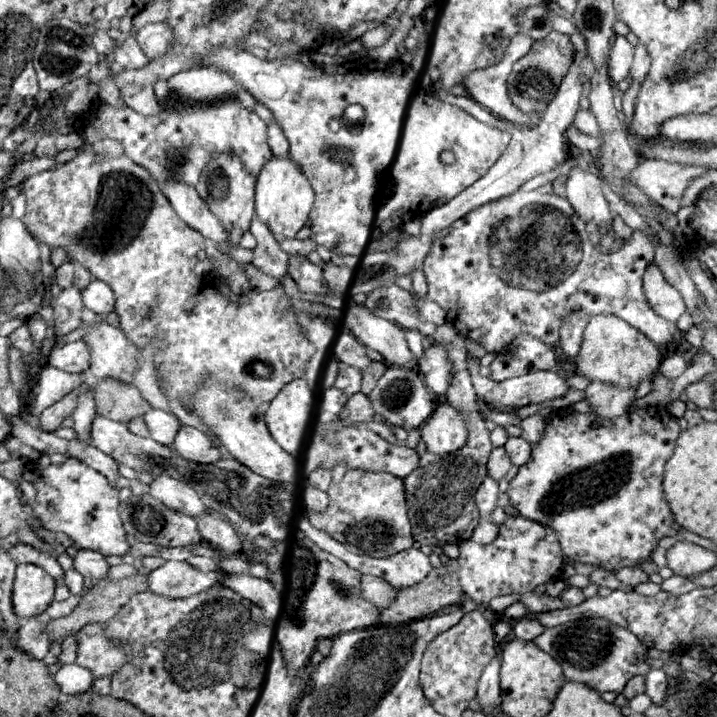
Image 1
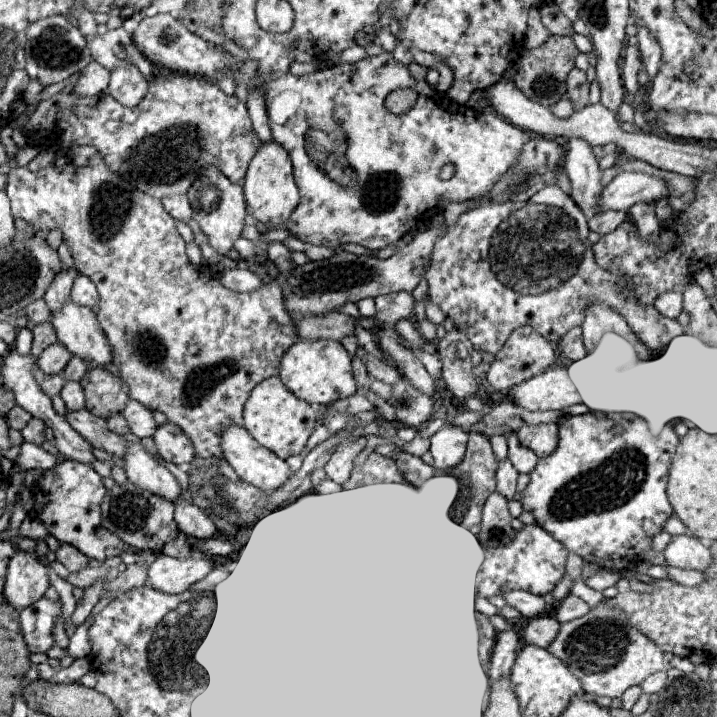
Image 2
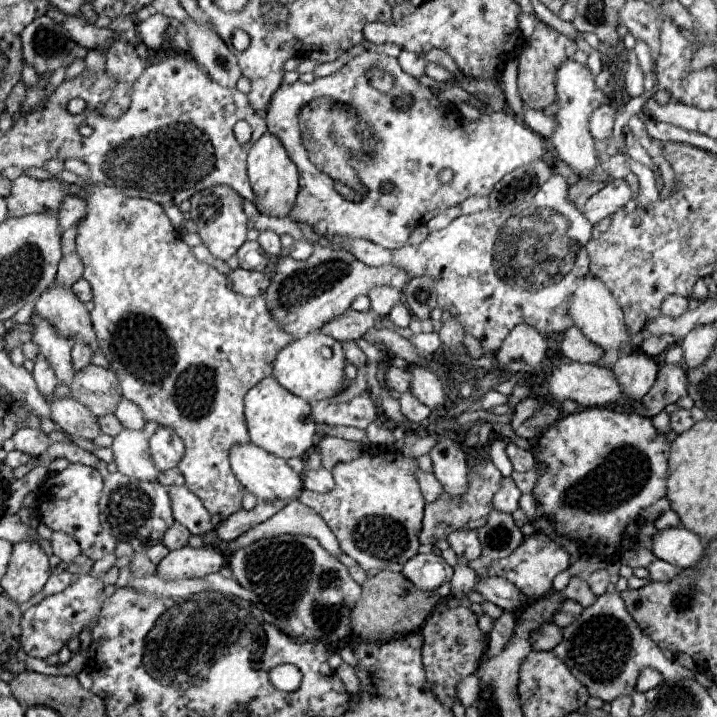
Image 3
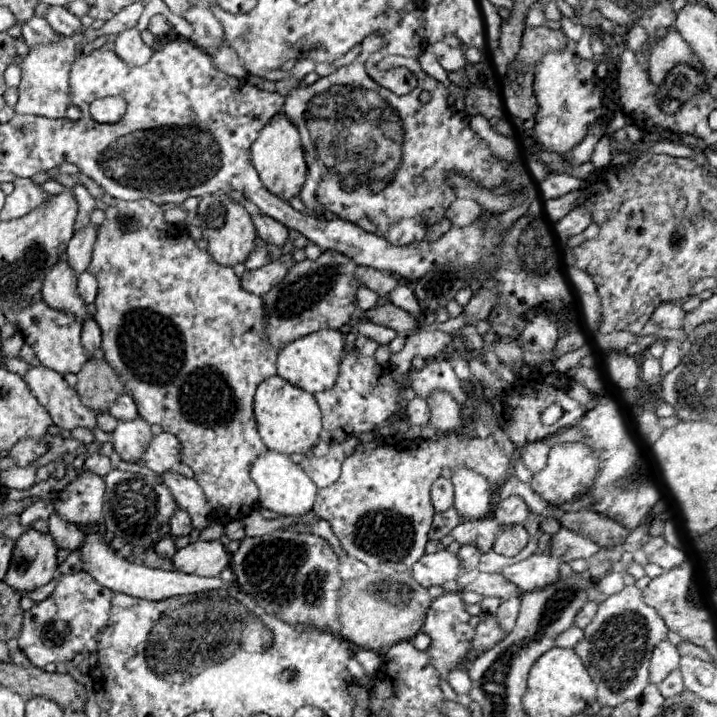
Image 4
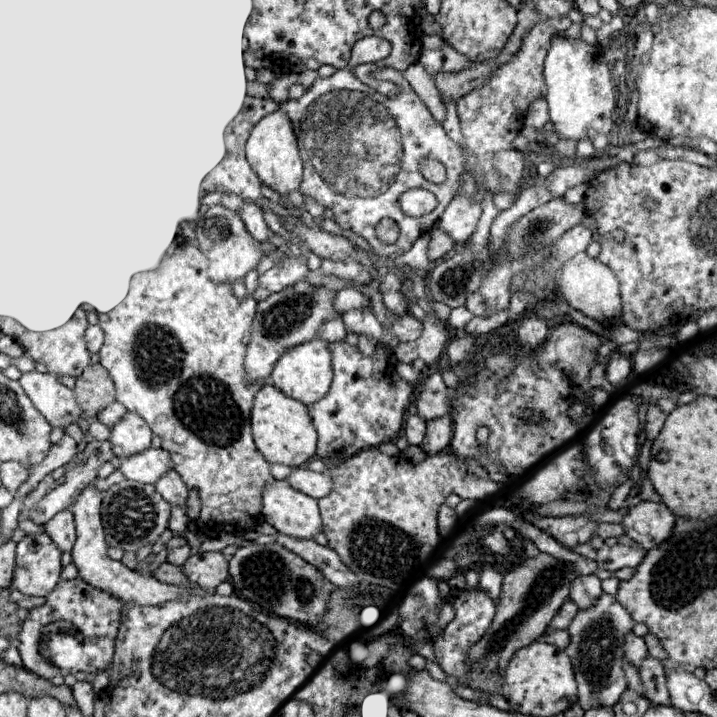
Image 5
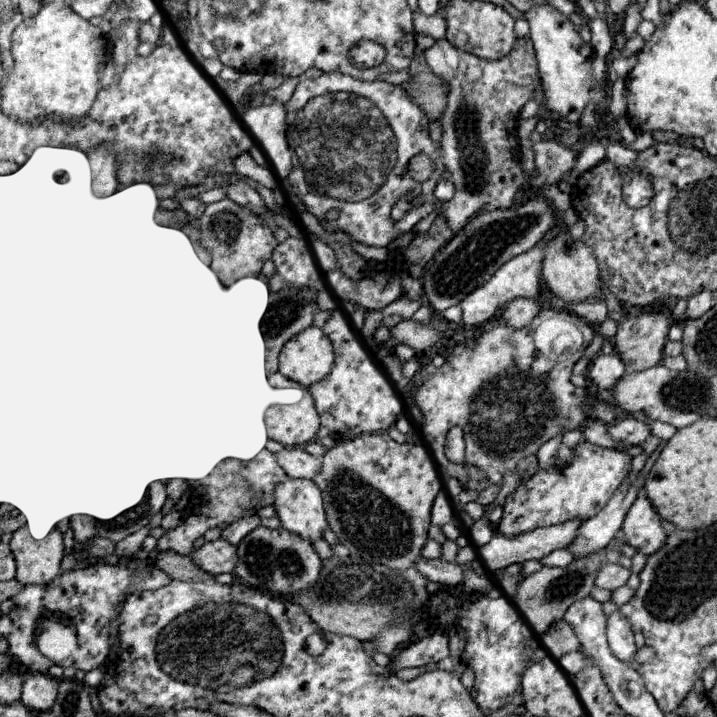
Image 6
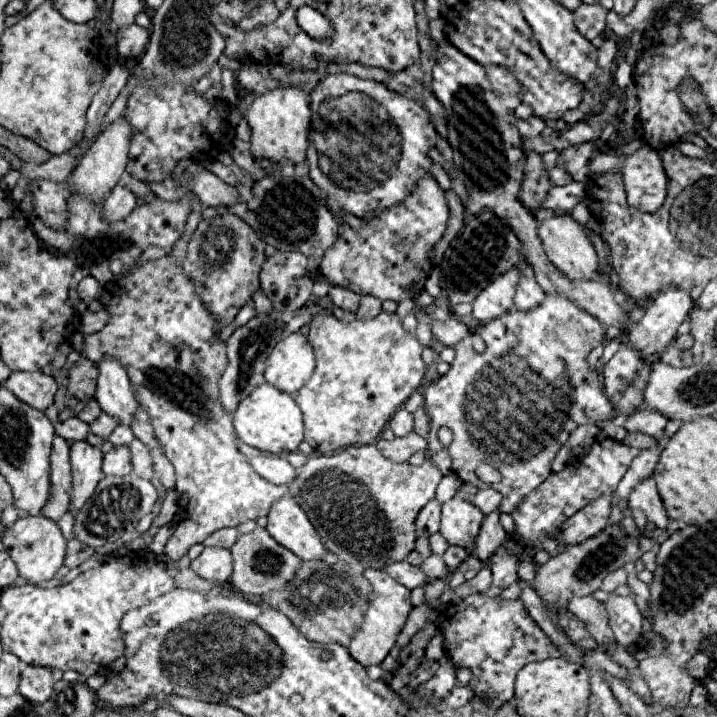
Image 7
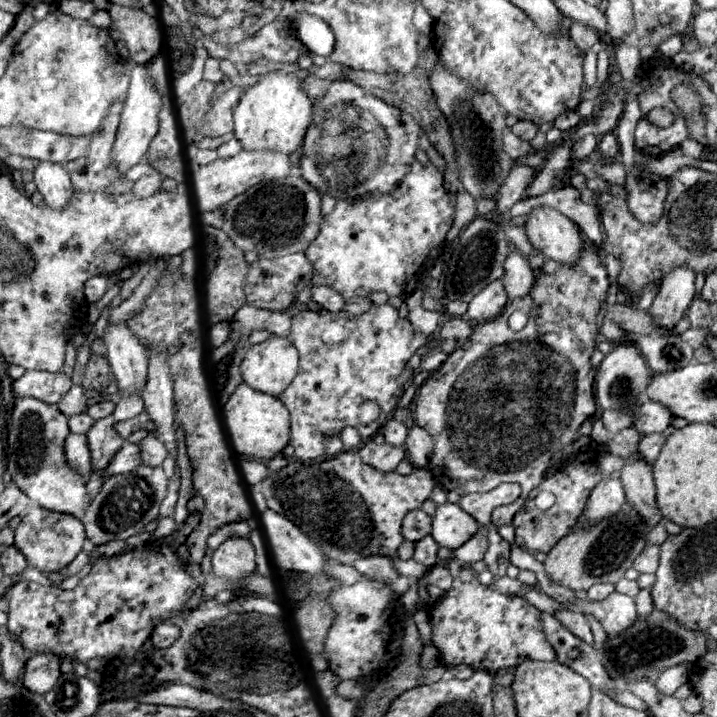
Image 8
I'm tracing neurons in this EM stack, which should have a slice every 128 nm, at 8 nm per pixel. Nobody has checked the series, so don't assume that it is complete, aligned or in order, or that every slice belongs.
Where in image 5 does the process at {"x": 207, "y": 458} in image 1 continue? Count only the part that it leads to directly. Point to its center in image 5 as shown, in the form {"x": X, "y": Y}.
{"x": 154, "y": 464}

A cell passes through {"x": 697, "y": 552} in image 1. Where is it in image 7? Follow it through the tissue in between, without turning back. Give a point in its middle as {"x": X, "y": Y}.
{"x": 646, "y": 503}

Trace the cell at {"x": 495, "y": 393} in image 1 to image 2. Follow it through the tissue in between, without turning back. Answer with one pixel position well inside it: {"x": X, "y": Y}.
{"x": 558, "y": 388}

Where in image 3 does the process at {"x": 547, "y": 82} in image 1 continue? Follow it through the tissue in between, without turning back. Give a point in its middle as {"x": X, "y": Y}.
{"x": 547, "y": 50}

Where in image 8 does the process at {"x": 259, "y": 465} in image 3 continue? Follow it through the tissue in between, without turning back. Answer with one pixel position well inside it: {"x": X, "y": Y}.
{"x": 284, "y": 544}

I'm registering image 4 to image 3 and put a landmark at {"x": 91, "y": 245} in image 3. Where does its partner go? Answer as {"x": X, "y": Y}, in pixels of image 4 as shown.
{"x": 95, "y": 244}

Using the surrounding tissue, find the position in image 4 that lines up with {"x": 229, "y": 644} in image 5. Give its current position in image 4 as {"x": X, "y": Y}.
{"x": 228, "y": 635}

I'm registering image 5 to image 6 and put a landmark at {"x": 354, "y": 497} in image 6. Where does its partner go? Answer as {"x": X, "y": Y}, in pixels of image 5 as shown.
{"x": 353, "y": 518}

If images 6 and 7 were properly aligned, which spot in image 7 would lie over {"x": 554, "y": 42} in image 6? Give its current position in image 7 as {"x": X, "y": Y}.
{"x": 559, "y": 39}

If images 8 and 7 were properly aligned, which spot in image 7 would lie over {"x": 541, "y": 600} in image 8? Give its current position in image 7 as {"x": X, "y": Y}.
{"x": 547, "y": 599}

